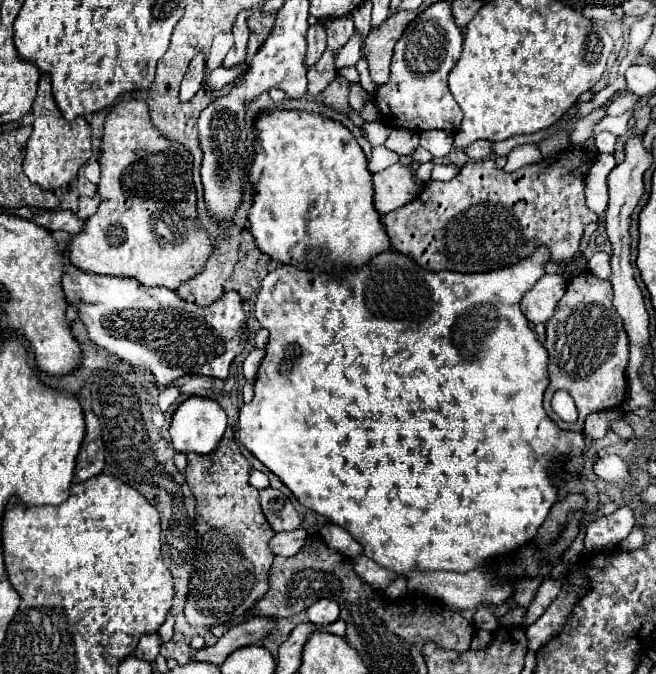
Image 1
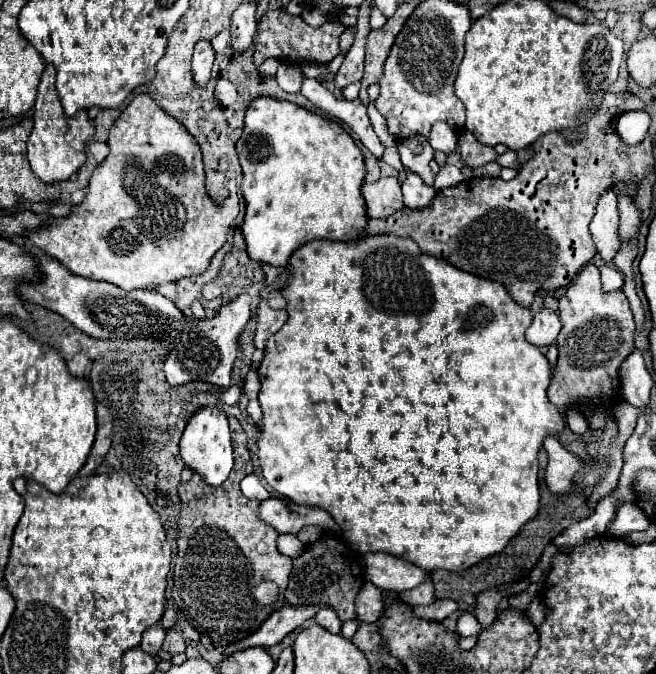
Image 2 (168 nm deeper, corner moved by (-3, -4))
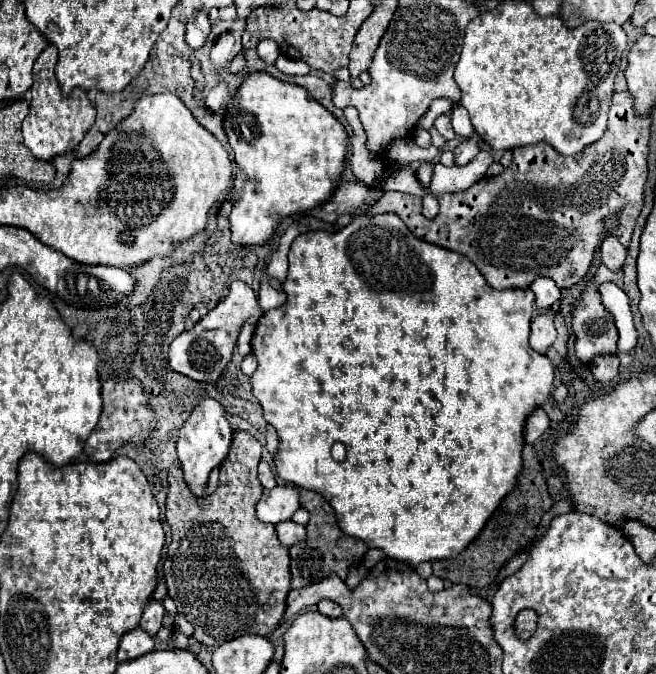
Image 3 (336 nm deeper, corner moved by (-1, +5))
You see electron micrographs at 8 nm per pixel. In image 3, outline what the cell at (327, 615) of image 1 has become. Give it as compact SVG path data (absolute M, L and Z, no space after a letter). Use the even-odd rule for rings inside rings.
M329 599L319 601L319 603L317 603L317 609L319 609L319 613L321 613L321 615L331 617L331 619L337 619L337 617L341 617L341 615L343 615L341 607L339 607L339 605L335 605L335 603L333 603L333 601L329 601Z

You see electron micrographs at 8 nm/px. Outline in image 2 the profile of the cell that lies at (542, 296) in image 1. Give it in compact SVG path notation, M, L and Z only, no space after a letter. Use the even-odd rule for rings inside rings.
M547 308L539 310L533 318L533 324L529 326L525 338L533 344L533 346L539 346L539 348L545 348L545 346L551 346L555 344L557 340L557 334L561 330L561 322L559 322L559 316Z

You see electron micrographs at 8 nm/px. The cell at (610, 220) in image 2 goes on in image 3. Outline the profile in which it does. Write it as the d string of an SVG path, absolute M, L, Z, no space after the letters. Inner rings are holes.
M613 235L613 237L605 237L603 243L601 243L601 261L611 269L621 269L623 267L623 261L625 261L625 255L627 255L627 249L619 243L619 239Z

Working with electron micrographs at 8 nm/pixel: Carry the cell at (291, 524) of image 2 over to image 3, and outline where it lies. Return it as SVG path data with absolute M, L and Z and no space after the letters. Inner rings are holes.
M275 485L273 489L265 489L257 503L257 517L265 523L281 523L293 517L293 513L301 507L299 489L289 485Z

